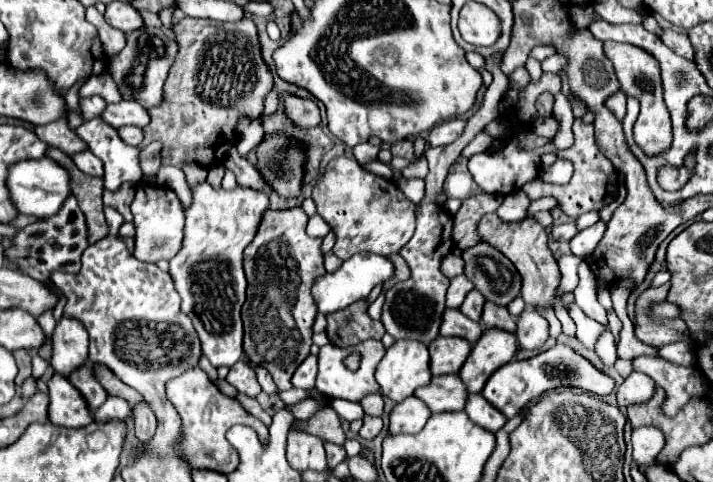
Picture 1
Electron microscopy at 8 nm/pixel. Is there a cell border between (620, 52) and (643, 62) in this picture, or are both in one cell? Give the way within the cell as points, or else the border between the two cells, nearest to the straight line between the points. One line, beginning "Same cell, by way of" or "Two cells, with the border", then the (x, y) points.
Same cell, by way of (632, 53)

